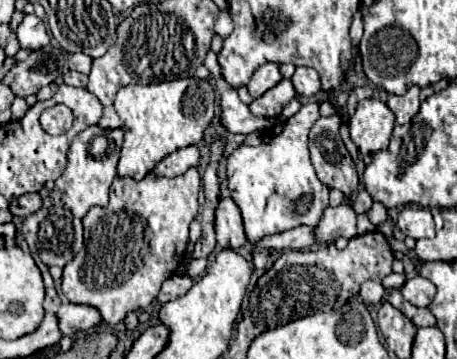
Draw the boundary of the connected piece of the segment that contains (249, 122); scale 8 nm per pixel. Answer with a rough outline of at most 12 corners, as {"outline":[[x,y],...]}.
{"outline":[[216,54],[204,66],[216,80],[222,124],[232,134],[252,134],[274,120],[254,116],[224,80]]}

